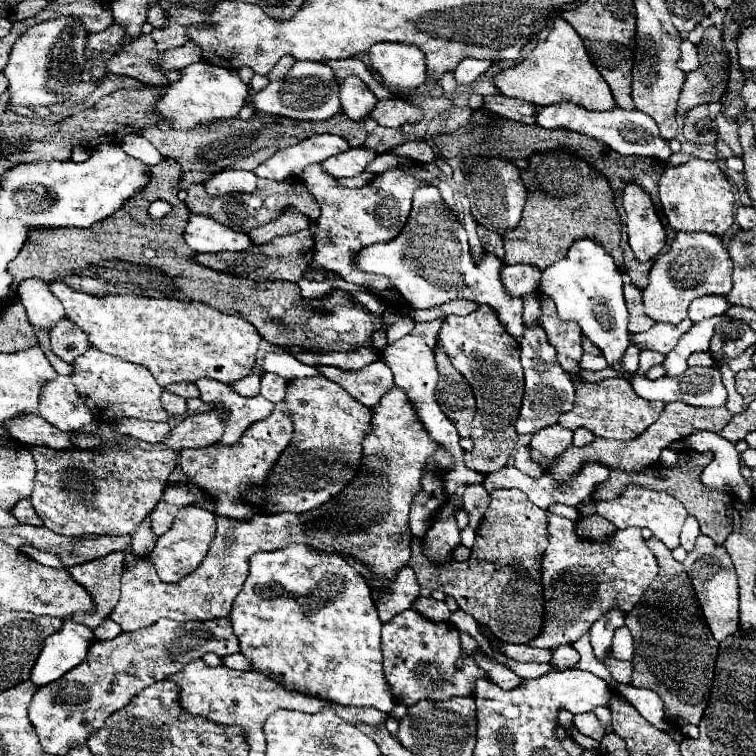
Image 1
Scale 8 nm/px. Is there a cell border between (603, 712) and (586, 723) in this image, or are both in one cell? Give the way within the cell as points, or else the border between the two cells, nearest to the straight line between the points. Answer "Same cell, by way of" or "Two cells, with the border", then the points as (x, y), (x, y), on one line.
Two cells, with the border (592, 712), (595, 714), (595, 716), (597, 716), (597, 718), (601, 722), (601, 725), (605, 728), (607, 734)

